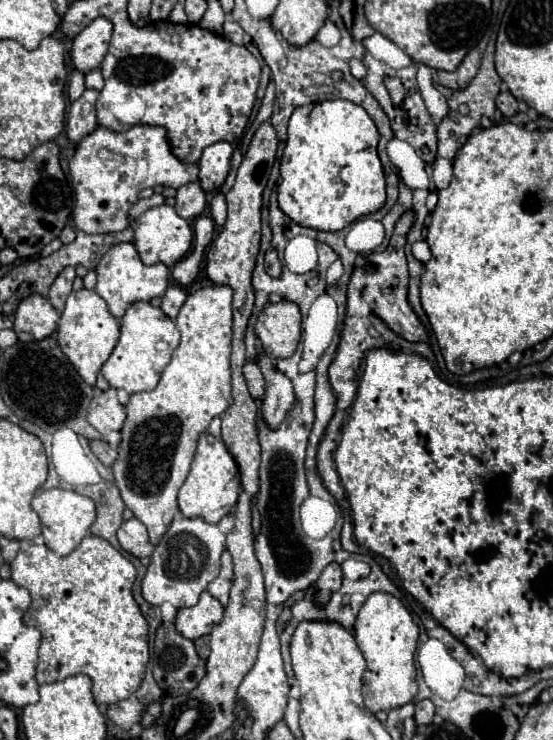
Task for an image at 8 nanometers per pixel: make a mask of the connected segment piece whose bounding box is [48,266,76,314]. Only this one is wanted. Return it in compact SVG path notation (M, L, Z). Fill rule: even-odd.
M68 266L68 268L64 268L64 270L60 272L60 276L56 278L56 282L54 282L52 288L50 288L48 300L50 300L50 304L52 304L60 314L62 314L62 308L66 306L68 294L72 292L72 282L74 282L74 278L76 278L74 268Z

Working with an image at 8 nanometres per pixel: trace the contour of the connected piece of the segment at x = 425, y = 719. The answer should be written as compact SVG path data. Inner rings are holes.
M430 700L416 702L416 714L414 714L416 724L430 724L432 718L434 718L434 704Z

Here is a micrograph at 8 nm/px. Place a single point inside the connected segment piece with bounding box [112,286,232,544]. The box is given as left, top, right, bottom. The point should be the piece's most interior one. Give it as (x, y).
(159, 438)

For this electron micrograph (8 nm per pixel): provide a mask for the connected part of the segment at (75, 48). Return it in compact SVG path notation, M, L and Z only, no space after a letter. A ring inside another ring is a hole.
M96 18L90 26L86 26L72 44L72 64L78 72L88 74L96 68L100 68L106 52L108 42L112 36L112 24L106 18Z

